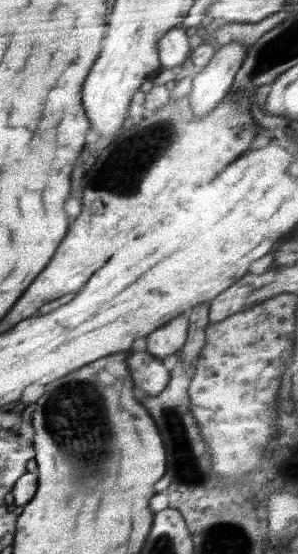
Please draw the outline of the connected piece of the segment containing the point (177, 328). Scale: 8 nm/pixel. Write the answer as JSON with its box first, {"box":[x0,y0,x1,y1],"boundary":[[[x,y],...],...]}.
{"box":[143,313,188,359],"boundary":[[[187,313],[173,318],[143,338],[144,349],[159,359],[163,359],[167,355],[175,355],[187,340],[188,325]]]}

